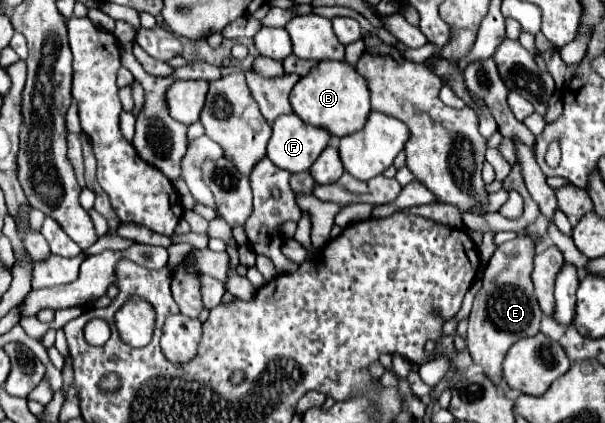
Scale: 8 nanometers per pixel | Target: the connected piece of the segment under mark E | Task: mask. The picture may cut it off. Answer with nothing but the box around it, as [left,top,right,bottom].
[468,236,542,384]

